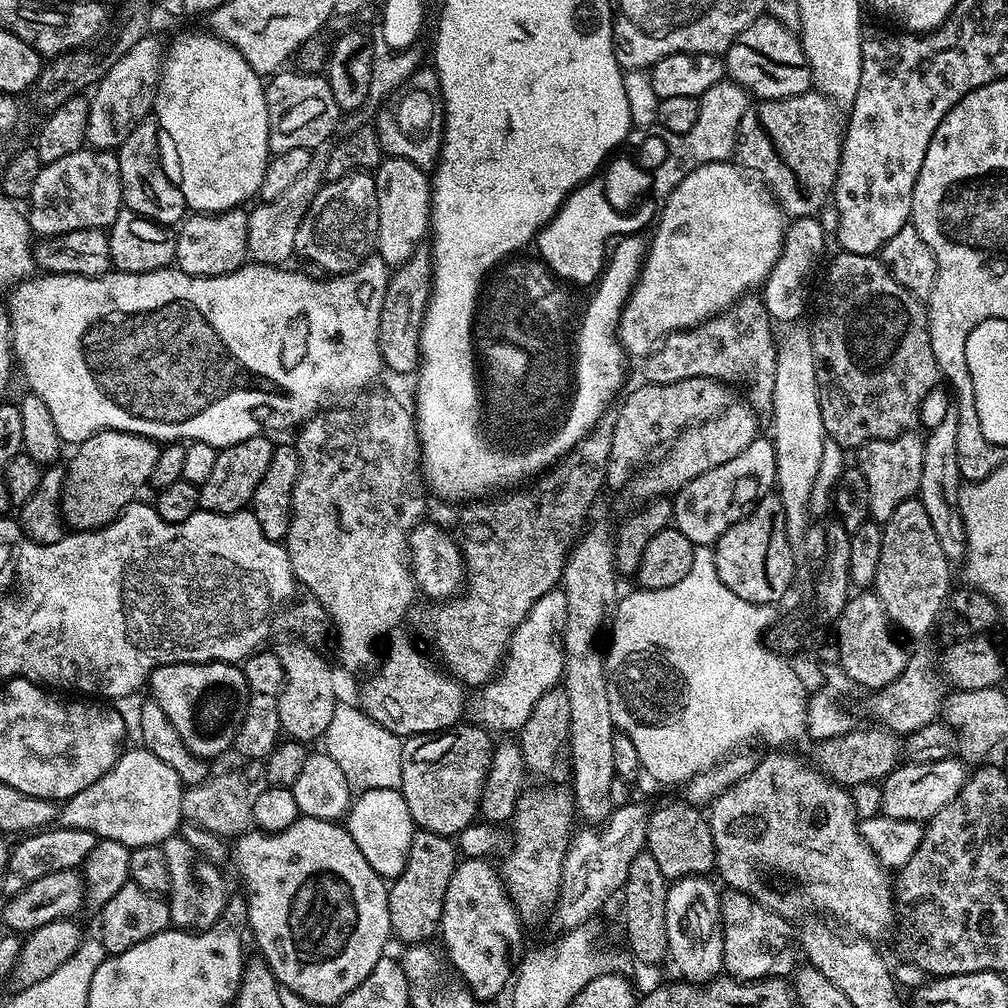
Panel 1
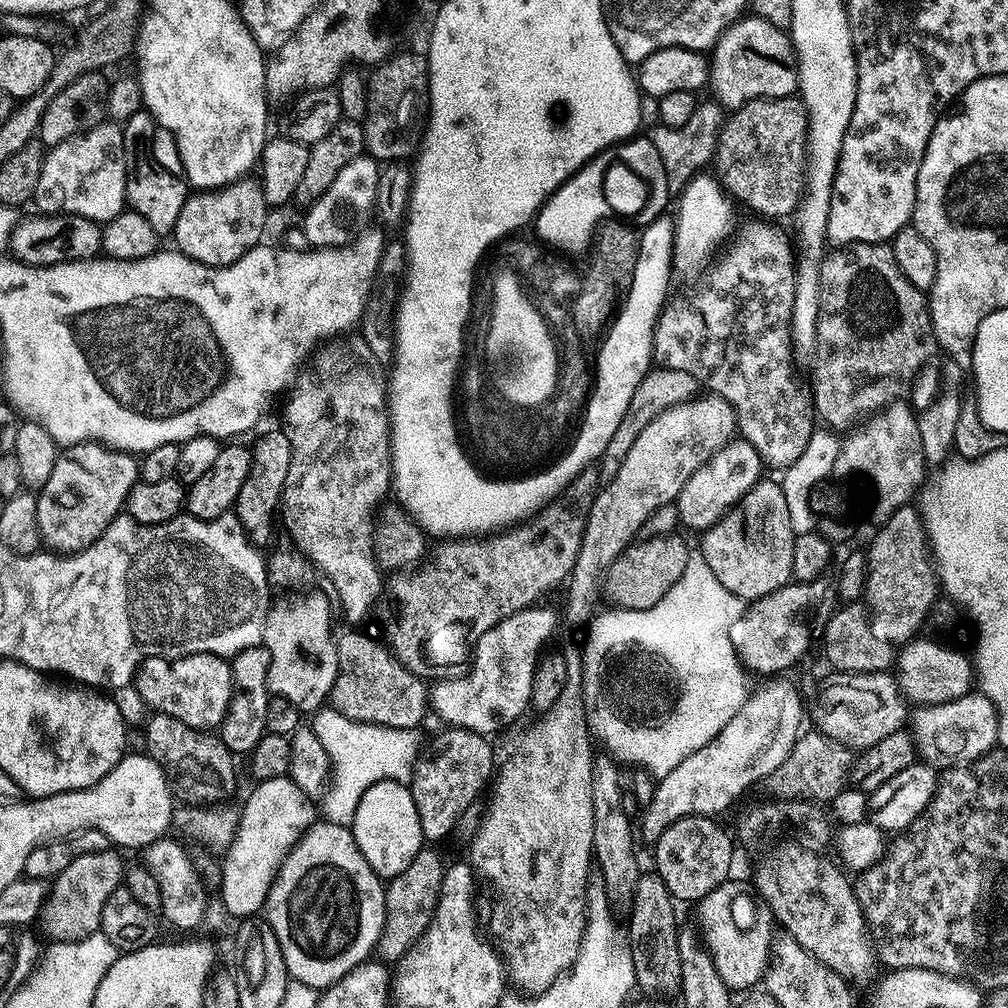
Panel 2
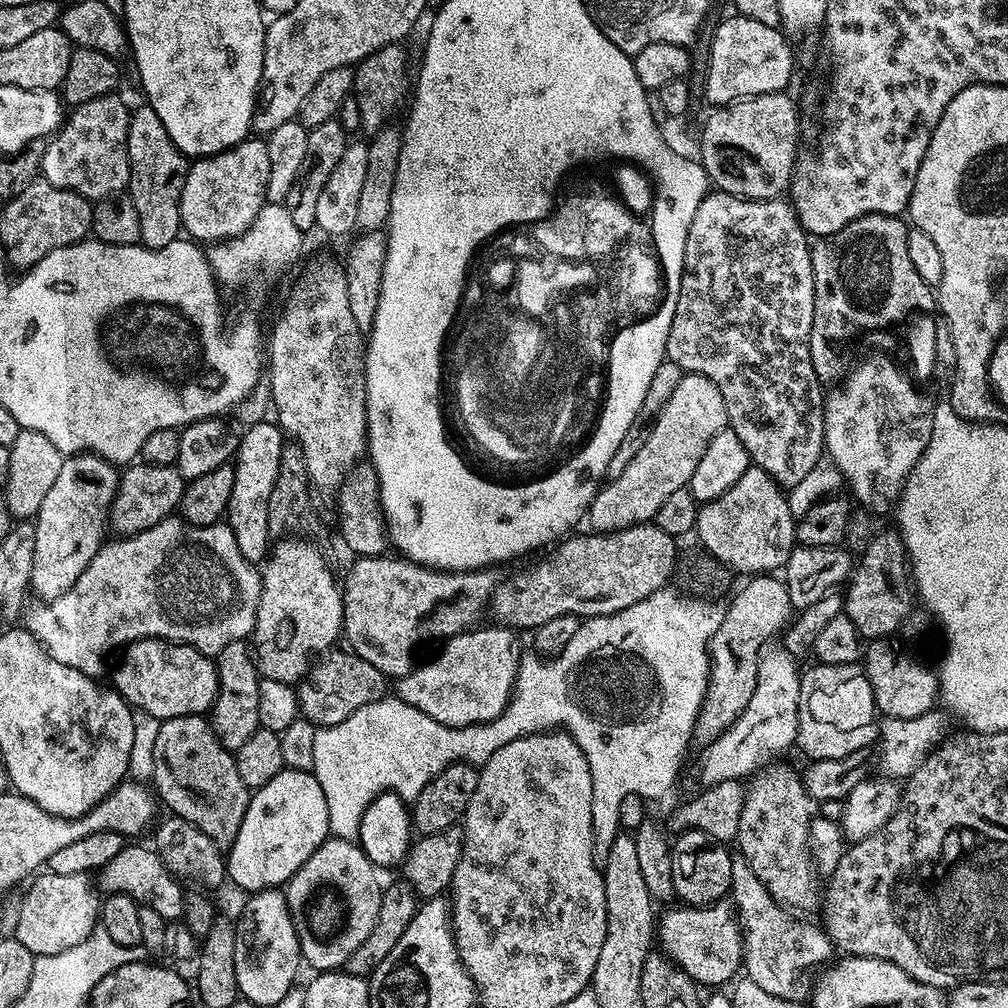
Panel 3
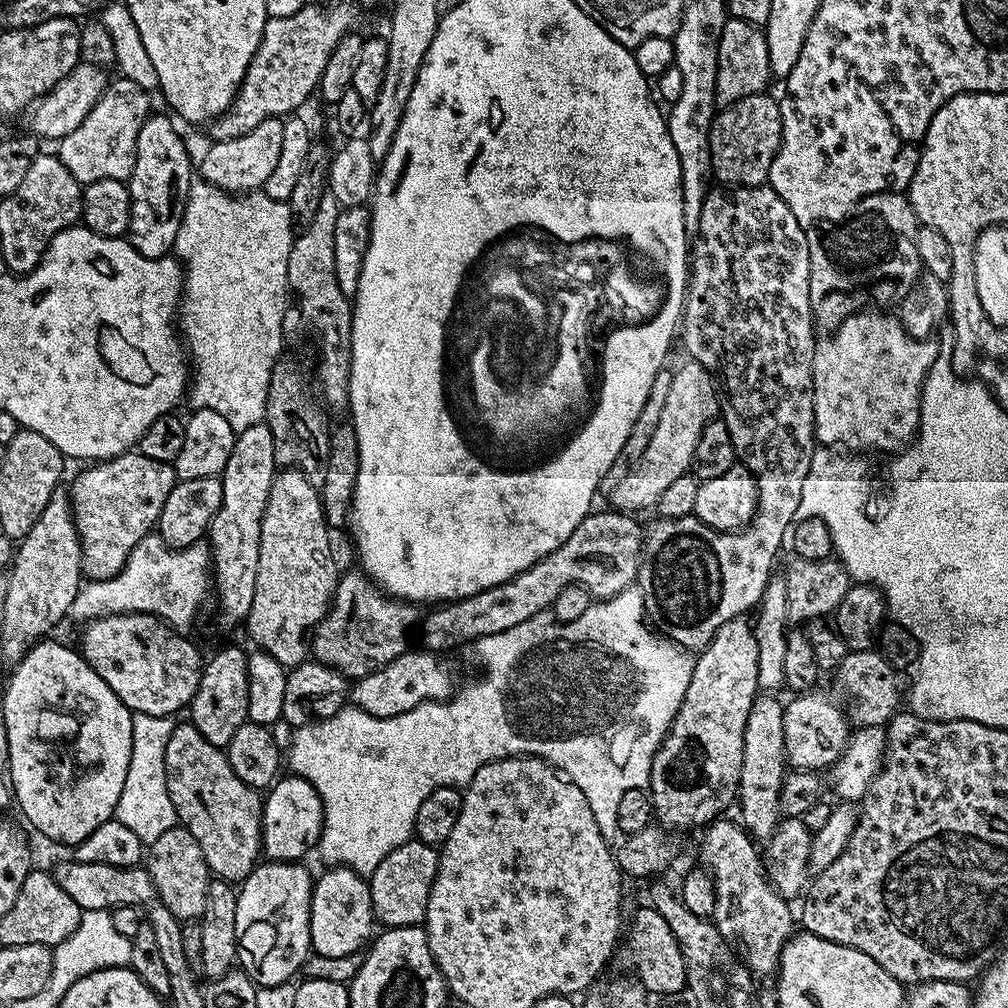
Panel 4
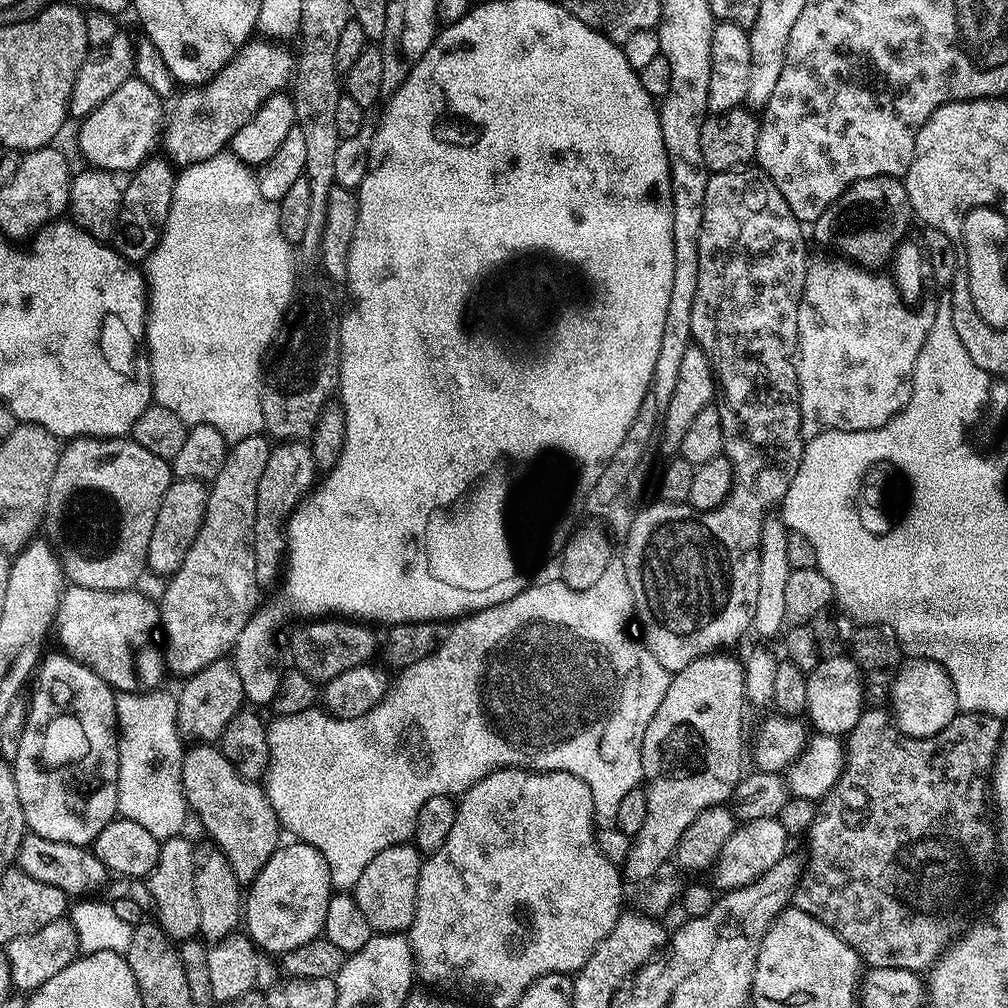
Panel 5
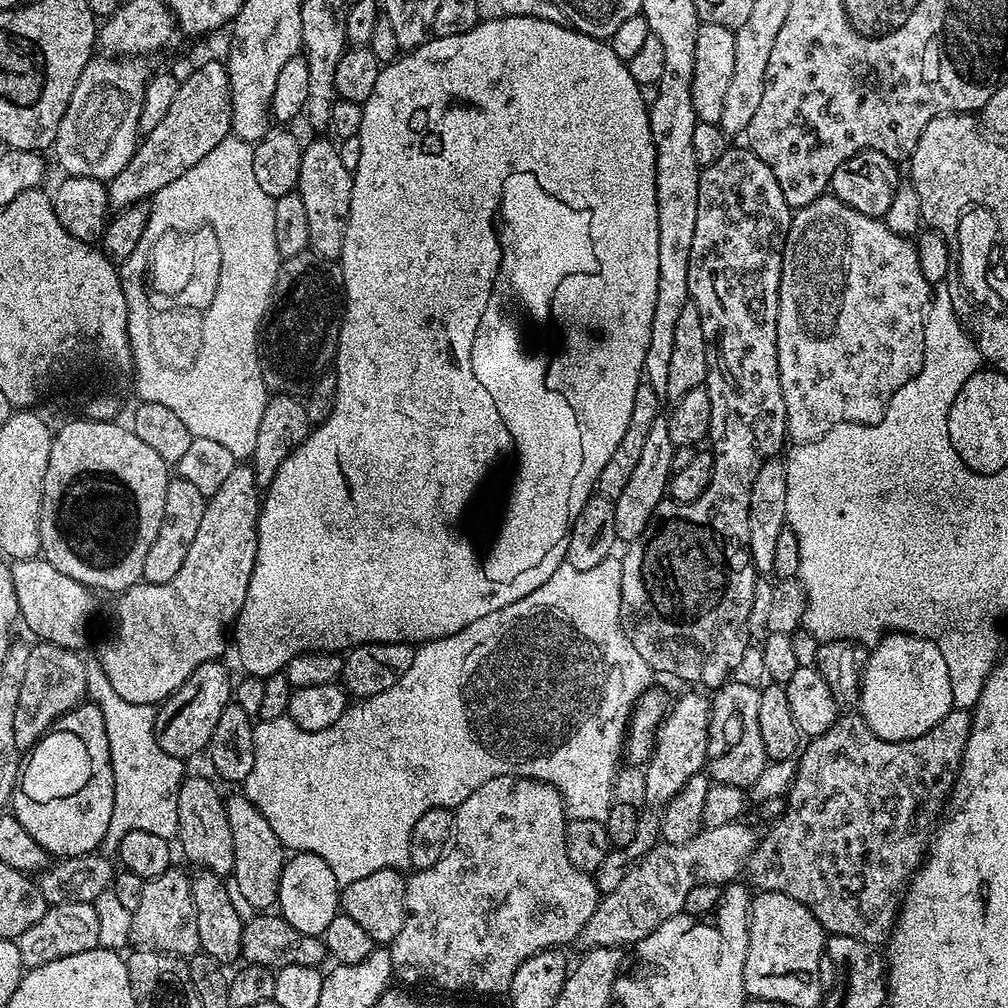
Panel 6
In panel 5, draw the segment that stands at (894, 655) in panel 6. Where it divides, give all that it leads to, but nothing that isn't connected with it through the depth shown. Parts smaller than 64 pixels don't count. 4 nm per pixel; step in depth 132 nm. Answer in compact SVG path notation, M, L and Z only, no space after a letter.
M920 657L907 659L897 669L891 688L893 721L900 732L910 737L932 737L940 733L959 712L953 680L945 668L933 660Z

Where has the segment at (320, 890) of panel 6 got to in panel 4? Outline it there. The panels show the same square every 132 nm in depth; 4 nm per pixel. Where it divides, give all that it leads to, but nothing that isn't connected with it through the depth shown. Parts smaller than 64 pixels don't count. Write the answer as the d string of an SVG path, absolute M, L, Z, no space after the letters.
M286 860L257 863L236 893L236 959L242 971L261 988L289 983L312 952L310 902L314 876L304 866Z

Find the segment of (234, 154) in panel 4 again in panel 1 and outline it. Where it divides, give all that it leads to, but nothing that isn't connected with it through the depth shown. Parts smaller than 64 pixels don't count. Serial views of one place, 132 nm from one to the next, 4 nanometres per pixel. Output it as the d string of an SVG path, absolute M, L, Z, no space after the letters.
M243 207L229 212L189 215L176 232L175 267L191 276L221 276L244 267L249 259L248 215Z

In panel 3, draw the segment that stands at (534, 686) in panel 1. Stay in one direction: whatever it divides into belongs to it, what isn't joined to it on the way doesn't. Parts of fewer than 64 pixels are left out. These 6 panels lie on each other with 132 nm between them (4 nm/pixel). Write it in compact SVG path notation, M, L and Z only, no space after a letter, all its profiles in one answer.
M491 626L492 628L473 627L456 636L447 637L439 645L440 653L428 661L417 663L407 674L399 677L394 684L395 699L401 704L409 704L422 714L434 718L434 722L442 722L442 726L465 728L471 724L485 724L487 720L498 718L512 697L512 687L516 681L516 671L520 665L522 649L516 641L517 633L507 626Z

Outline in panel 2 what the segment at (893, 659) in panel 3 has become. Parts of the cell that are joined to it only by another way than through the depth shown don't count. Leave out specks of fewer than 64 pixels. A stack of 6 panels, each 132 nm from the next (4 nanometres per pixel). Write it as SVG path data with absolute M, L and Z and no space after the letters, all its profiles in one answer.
M913 638L894 656L894 679L900 695L912 706L941 704L969 695L974 684L973 663L960 652L931 638Z

